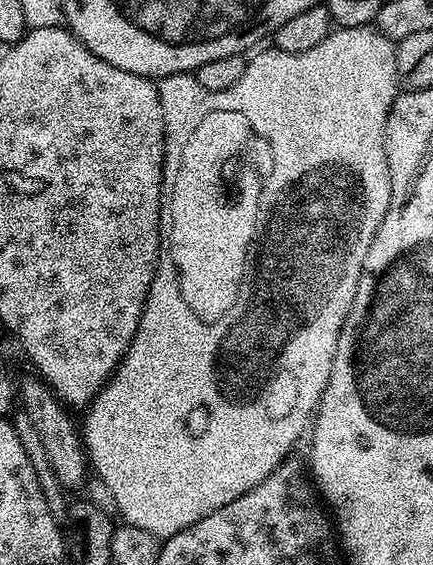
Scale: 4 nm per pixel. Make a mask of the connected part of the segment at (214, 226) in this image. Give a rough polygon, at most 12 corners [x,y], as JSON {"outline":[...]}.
{"outline":[[395,48],[158,80],[165,246],[81,423],[160,537],[261,485],[389,209]]}

